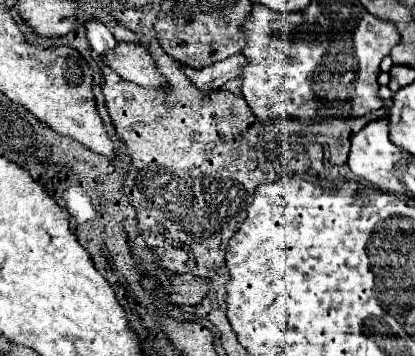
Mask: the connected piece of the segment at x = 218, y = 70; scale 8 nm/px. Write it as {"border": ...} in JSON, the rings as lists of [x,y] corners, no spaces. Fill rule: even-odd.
{"border":[[[235,54],[223,62],[215,62],[213,66],[207,66],[205,70],[191,70],[191,68],[183,68],[183,66],[181,66],[181,70],[185,72],[185,76],[191,80],[191,84],[195,88],[209,94],[213,90],[219,90],[227,80],[233,80],[235,76],[239,76],[241,66],[245,66],[245,58]]]}

